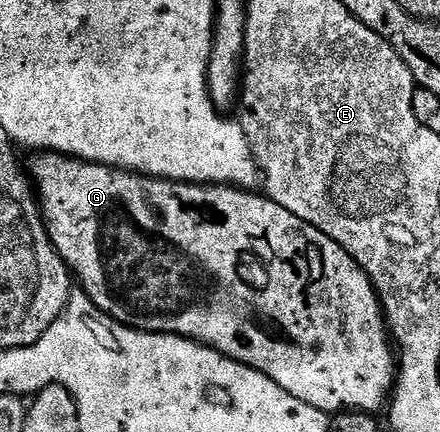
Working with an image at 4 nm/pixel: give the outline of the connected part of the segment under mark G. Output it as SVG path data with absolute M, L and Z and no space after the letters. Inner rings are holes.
M40 152L32 162L31 181L38 195L38 210L44 214L44 226L48 229L47 241L56 249L60 261L68 267L71 277L80 281L79 289L85 299L101 310L113 323L121 322L124 328L131 328L146 334L177 334L192 342L200 342L226 358L233 358L243 366L257 370L285 390L302 404L323 410L329 416L341 412L376 412L389 401L390 391L398 373L398 358L393 343L386 333L380 300L376 289L364 275L364 270L334 240L322 232L307 226L298 216L286 212L266 196L249 192L227 184L197 184L194 182L167 182L165 178L150 178L118 170L111 166L99 166L96 162L82 162L55 152Z

